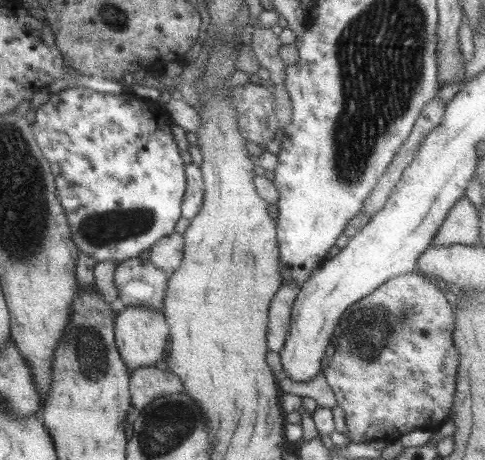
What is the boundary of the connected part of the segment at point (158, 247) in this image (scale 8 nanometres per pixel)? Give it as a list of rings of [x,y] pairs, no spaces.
[[[178,232],[171,233],[151,246],[150,258],[161,271],[172,273],[181,265],[184,240]]]

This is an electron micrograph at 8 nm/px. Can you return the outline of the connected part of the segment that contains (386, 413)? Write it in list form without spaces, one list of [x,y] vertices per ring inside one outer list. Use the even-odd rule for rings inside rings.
[[[418,272],[398,275],[348,307],[339,326],[343,331],[336,339],[335,353],[322,372],[336,395],[337,405],[345,412],[350,441],[361,444],[379,439],[390,443],[412,430],[440,430],[450,418],[460,364],[453,337],[455,307],[444,295],[442,284]]]

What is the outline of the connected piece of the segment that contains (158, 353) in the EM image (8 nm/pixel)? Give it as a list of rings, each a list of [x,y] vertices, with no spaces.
[[[128,306],[117,314],[115,320],[116,346],[121,359],[131,372],[142,367],[154,367],[158,360],[167,357],[169,327],[165,313],[159,308]]]

